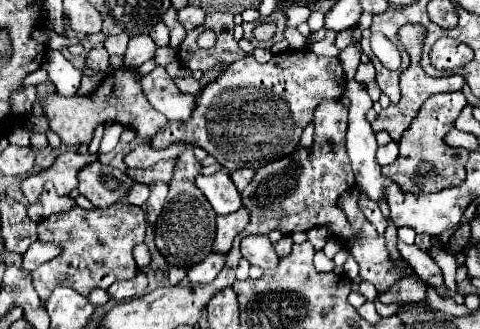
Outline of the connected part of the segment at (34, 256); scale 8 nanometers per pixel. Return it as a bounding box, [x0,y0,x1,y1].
[22,241,62,277]

